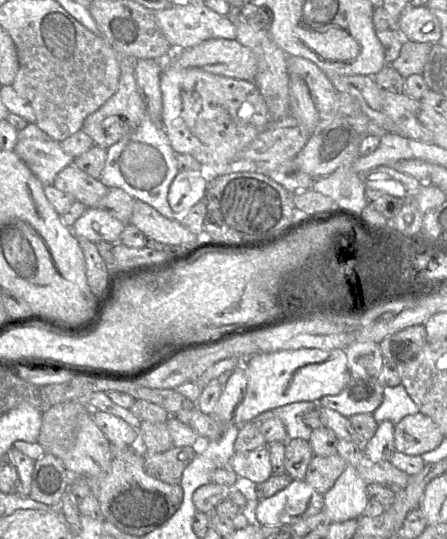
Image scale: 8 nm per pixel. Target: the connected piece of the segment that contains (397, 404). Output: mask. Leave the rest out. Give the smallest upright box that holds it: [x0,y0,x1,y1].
[372,384,418,426]

